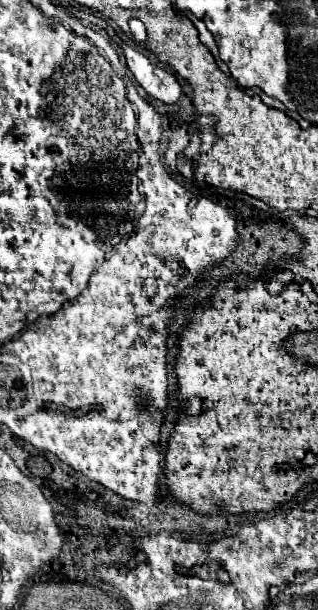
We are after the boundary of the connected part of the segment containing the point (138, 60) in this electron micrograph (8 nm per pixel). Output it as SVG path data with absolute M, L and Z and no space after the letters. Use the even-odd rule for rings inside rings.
M120 43L120 47L124 49L128 69L134 73L136 81L142 85L142 89L150 97L154 97L162 103L176 103L180 99L182 87L180 87L180 83L176 81L176 77L172 73L152 65L146 55L132 49L130 45Z

